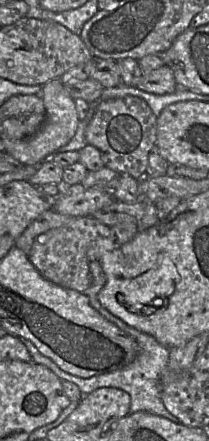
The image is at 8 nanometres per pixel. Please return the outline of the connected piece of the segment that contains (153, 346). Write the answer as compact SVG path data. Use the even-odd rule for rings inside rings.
M90 261L89 269L92 276L92 281L90 286L83 293L88 297L90 301L90 305L97 312L99 312L109 322L116 325L121 331L125 332L126 334L128 334L129 336L135 339L139 347L139 351L136 358L131 364L127 365L126 367L120 370L116 370L102 375L93 376L90 378L81 378L61 370L50 358L42 355L31 341L24 338L20 338L23 344L27 347L31 355L32 361L46 366L61 380L66 380L74 383L76 386L78 386L83 396L93 392L98 388L103 388L103 387L119 388L124 390L130 395L131 400L130 400L129 413L136 413L139 411L149 412L167 418L175 423L181 423L180 421L178 421L178 419L175 416L173 416L165 408L160 394L160 379L162 373L167 368L170 349L158 343L156 339L153 338L152 336L140 332L135 328L130 327L125 322L123 322L122 320L120 320L119 318L117 318L116 316L108 312L105 308L103 308L98 301L97 295L106 283L106 276L103 272L103 269L99 261L92 261L92 262Z

